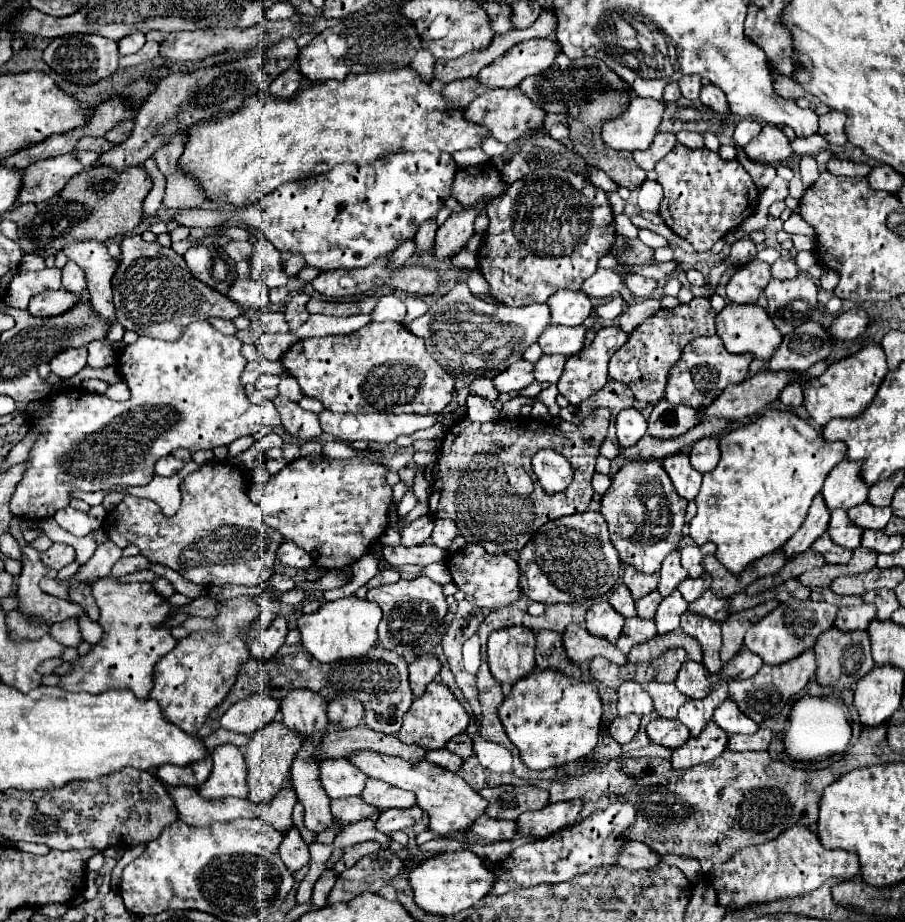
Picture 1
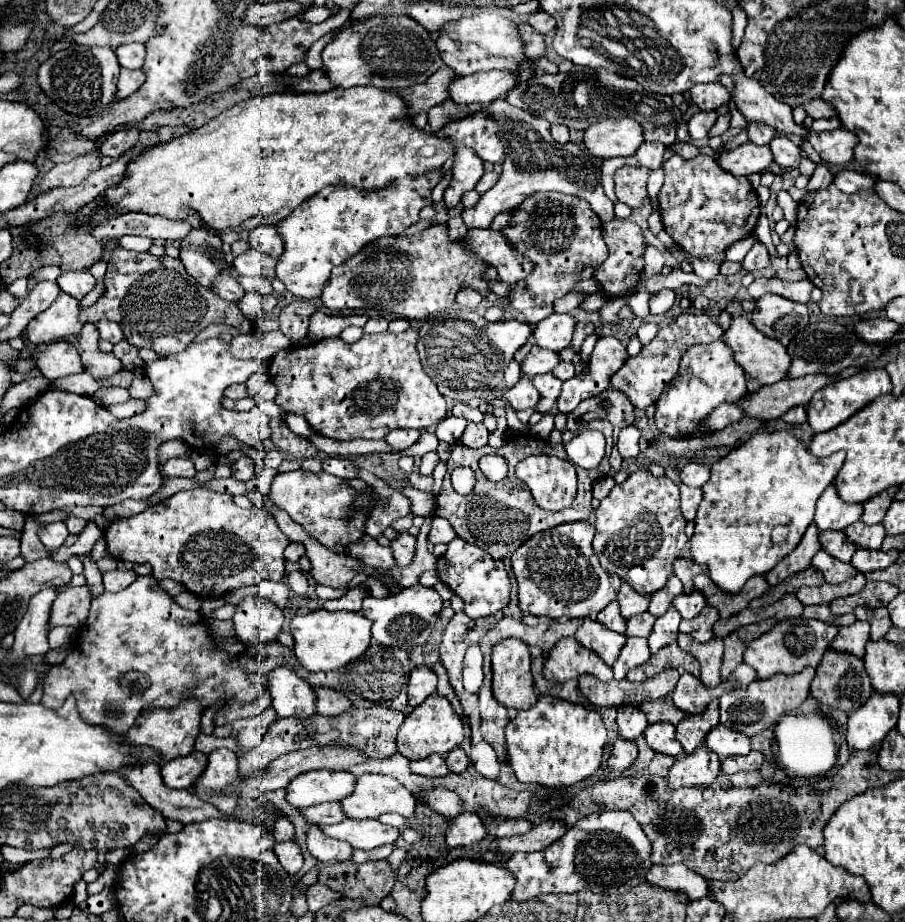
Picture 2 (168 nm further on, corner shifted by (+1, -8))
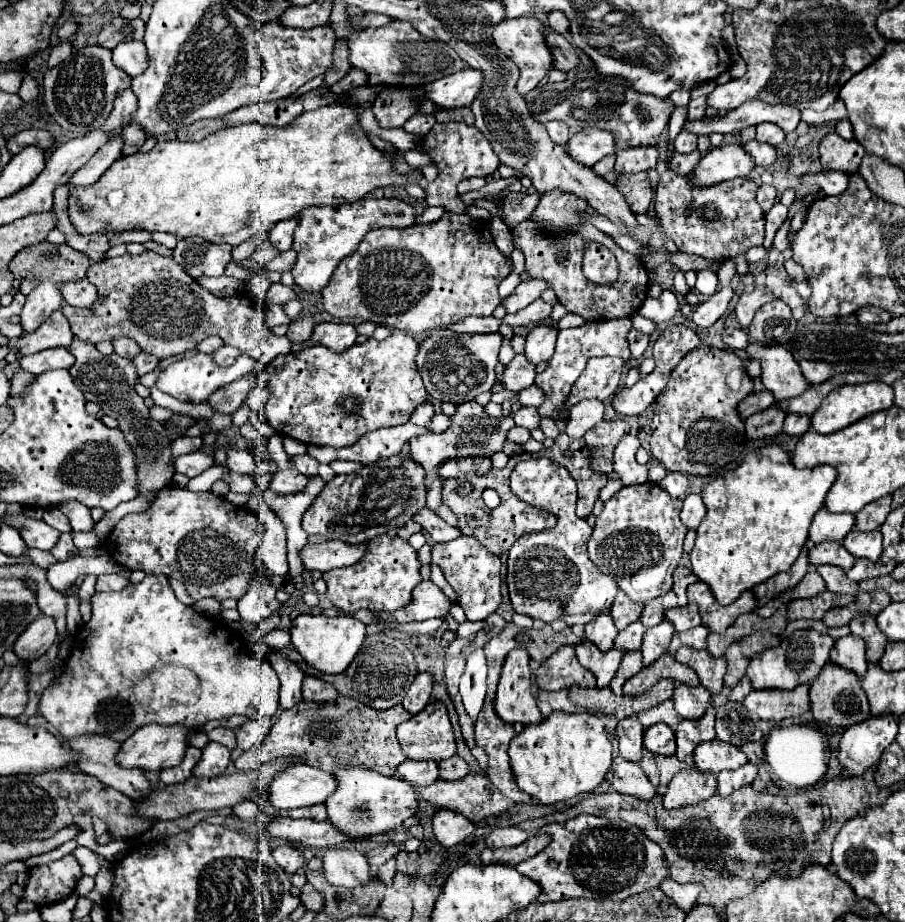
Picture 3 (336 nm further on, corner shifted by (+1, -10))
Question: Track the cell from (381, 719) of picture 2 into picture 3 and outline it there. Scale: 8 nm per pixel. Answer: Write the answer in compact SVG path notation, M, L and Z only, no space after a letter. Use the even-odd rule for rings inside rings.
M339 695L333 703L301 701L289 711L281 711L269 735L257 747L237 757L235 767L239 771L251 771L269 759L295 757L301 753L307 765L319 767L327 773L333 773L339 767L365 765L367 769L379 771L381 775L395 775L397 767L407 759L395 737L395 727L407 719L411 719L411 715L401 705L379 711L343 695Z

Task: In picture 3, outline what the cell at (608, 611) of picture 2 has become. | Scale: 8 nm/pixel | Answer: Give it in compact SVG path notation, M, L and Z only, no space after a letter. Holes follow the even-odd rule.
M609 613L597 615L591 623L585 625L585 639L597 645L601 651L609 651L613 647L615 637L617 637L617 629Z

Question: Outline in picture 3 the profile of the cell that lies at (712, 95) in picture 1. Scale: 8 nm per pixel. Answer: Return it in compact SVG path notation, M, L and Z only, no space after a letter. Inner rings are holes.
M681 131L673 141L673 153L691 153L697 149L697 135Z

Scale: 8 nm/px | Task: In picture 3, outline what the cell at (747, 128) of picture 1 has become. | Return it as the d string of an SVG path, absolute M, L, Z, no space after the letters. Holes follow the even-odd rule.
M761 123L757 127L757 141L761 143L769 143L773 147L779 147L785 139L785 133L781 131L781 127L773 125L773 123Z

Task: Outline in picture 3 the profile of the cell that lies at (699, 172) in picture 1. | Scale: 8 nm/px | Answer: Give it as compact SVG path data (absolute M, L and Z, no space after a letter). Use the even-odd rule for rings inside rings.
M663 171L657 193L655 193L655 215L661 219L663 231L673 243L679 247L683 253L693 253L709 261L725 261L725 259L735 259L743 255L749 247L763 245L765 237L765 217L755 201L755 191L757 183L753 179L733 179L733 181L723 181L713 187L705 189L693 189L691 187L691 175L677 175L671 171Z

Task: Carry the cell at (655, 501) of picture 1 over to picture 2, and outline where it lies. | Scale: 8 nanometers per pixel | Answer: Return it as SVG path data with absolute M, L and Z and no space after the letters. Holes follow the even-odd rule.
M635 471L623 483L615 485L611 493L601 501L595 511L595 539L593 549L605 571L619 575L627 581L637 593L655 593L659 591L667 577L673 573L673 561L681 555L681 549L687 543L683 533L685 519L679 511L679 487L669 477L653 477L649 471Z

